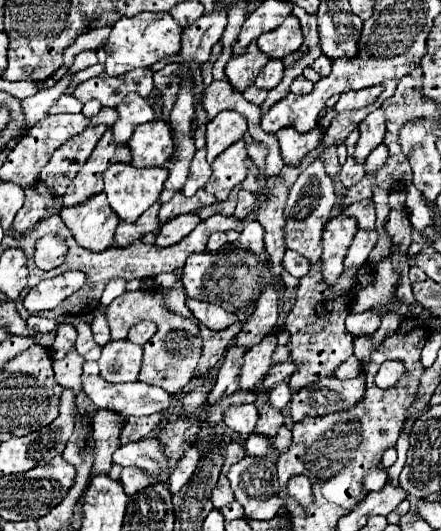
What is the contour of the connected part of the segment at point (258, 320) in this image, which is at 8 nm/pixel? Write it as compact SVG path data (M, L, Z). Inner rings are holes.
M268 285L262 297L258 299L254 313L248 317L240 335L234 339L234 345L246 347L246 349L254 347L272 331L272 327L276 325L276 319L278 319L278 291L274 285Z

